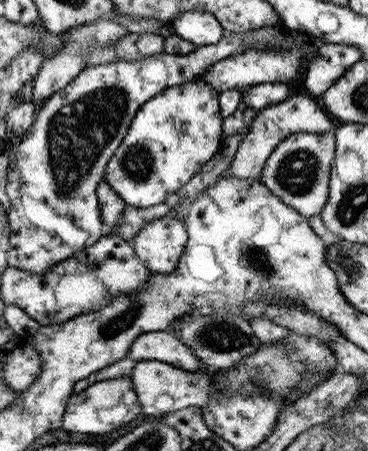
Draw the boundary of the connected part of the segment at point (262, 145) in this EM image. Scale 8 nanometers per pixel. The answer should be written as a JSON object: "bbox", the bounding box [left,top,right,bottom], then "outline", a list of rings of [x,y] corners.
{"bbox":[221,95,337,184],"outline":[[[295,95],[283,99],[281,102],[260,109],[255,118],[249,123],[247,134],[239,141],[239,146],[233,161],[221,174],[223,178],[239,178],[261,184],[261,169],[269,154],[275,150],[279,142],[289,138],[297,132],[307,134],[323,134],[323,132],[334,132],[337,123],[331,118],[323,107],[319,107],[313,98]]]}

